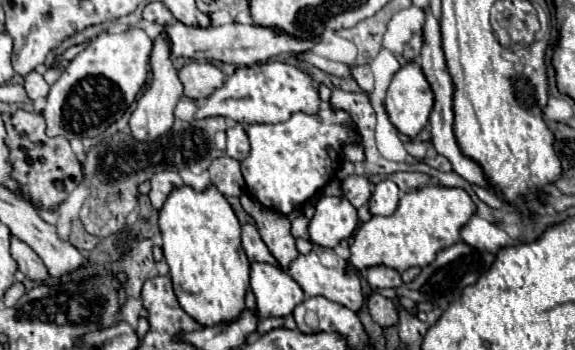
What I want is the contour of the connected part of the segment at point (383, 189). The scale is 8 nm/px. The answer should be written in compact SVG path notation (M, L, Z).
M383 180L375 186L375 190L369 198L369 212L375 216L389 216L395 212L399 198L401 198L401 192L399 192L397 184L391 180Z

